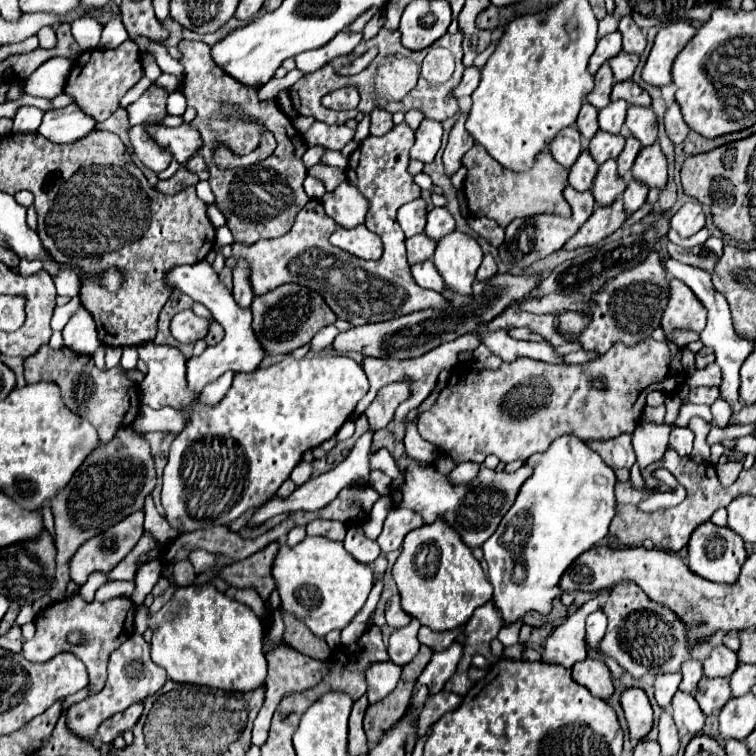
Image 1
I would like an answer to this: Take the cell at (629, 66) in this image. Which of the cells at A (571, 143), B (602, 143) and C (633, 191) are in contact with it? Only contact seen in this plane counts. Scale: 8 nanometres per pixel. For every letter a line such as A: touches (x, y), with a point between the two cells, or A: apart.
A: apart
B: apart
C: apart

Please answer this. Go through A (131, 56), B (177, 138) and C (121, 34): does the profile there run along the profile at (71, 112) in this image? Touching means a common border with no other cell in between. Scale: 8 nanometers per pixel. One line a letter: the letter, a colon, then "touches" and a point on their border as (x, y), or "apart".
A: touches (85, 112)
B: apart
C: apart

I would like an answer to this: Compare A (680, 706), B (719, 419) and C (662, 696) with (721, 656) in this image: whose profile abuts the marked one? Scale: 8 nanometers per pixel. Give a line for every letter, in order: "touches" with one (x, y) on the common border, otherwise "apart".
A: apart
B: apart
C: apart

